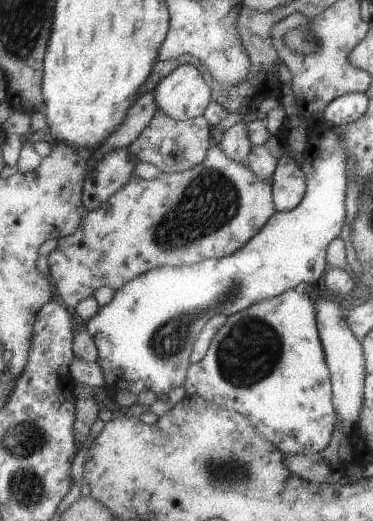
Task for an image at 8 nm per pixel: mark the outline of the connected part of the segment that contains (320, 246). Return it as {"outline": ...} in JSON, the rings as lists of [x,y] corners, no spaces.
{"outline":[[[332,129],[324,131],[322,137],[320,137],[320,155],[318,155],[318,149],[312,147],[312,157],[310,159],[304,159],[304,173],[307,174],[307,194],[304,196],[302,203],[291,209],[290,211],[277,211],[275,216],[272,217],[270,221],[262,228],[262,231],[253,237],[242,249],[236,251],[232,255],[222,257],[222,258],[210,258],[206,261],[192,265],[182,265],[182,266],[162,266],[159,268],[151,269],[146,273],[141,273],[138,277],[129,281],[126,285],[123,285],[122,288],[117,289],[114,292],[114,296],[110,302],[106,305],[100,307],[100,313],[94,315],[94,319],[89,321],[86,324],[86,329],[94,337],[98,349],[99,349],[99,359],[97,360],[98,365],[102,367],[104,371],[104,377],[106,378],[106,385],[118,389],[119,392],[126,393],[142,393],[142,391],[152,391],[154,393],[170,393],[172,389],[180,386],[184,386],[187,380],[188,370],[191,368],[192,360],[191,355],[194,353],[194,345],[200,337],[200,333],[204,331],[204,328],[207,327],[208,321],[212,317],[217,315],[224,314],[227,316],[234,315],[244,309],[252,307],[255,303],[260,303],[260,301],[272,299],[276,295],[282,295],[282,293],[287,292],[292,288],[306,288],[306,287],[315,287],[322,285],[322,278],[324,274],[330,268],[330,265],[327,260],[327,251],[329,244],[331,244],[337,237],[342,233],[344,229],[344,219],[346,219],[346,187],[348,187],[348,157],[350,151],[348,151],[348,143],[344,141],[344,137],[340,137],[338,133],[334,133]]]}

